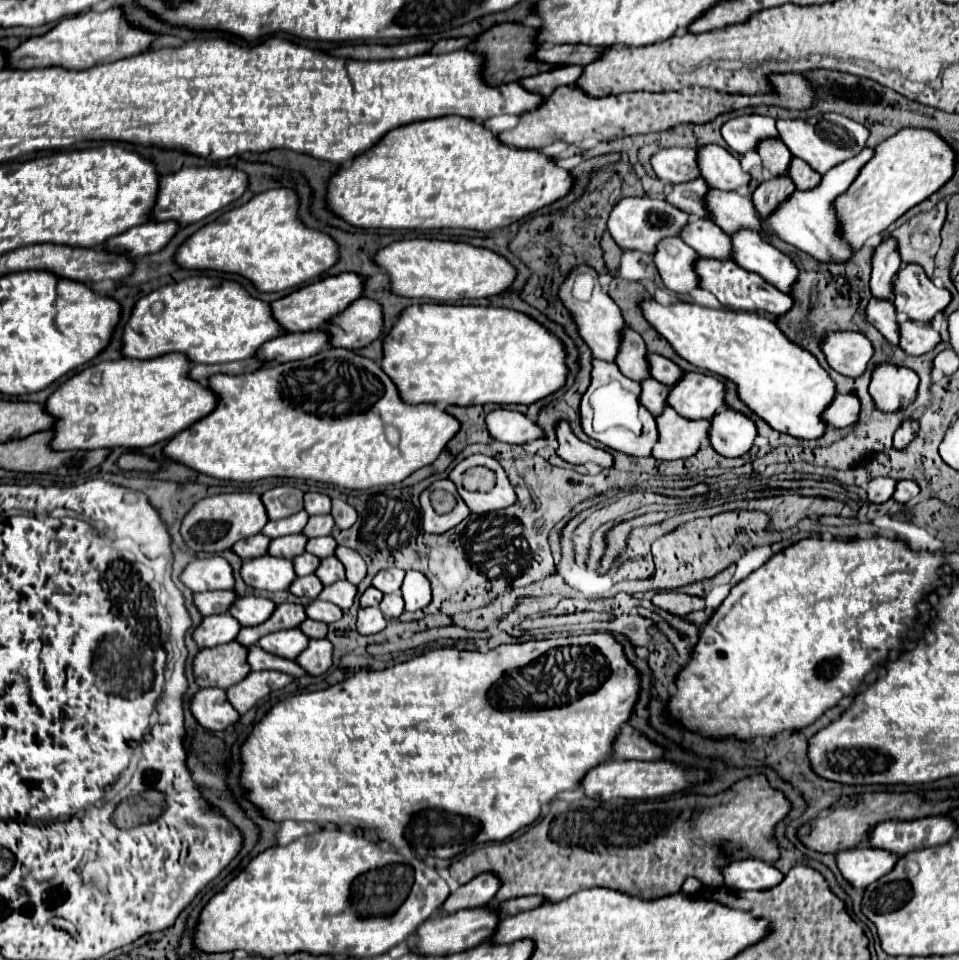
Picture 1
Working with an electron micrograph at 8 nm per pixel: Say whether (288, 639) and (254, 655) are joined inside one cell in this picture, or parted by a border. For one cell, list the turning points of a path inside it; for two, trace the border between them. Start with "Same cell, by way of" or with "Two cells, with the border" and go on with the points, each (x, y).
Two cells, with the border (257, 644), (261, 646), (263, 650), (266, 650), (271, 654), (276, 654), (277, 656), (288, 658), (289, 660), (295, 661)

